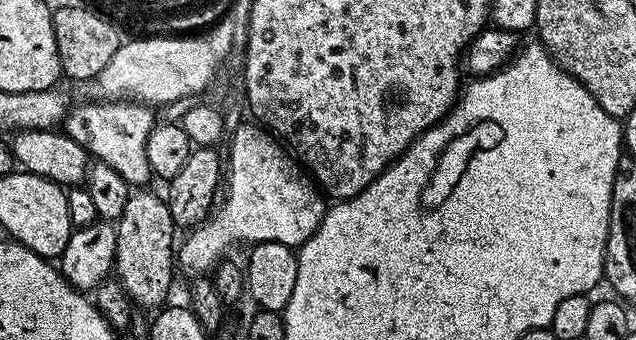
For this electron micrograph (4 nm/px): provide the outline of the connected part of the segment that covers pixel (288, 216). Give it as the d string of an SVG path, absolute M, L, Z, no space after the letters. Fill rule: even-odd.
M253 125L236 127L234 139L229 139L232 174L228 179L230 192L225 199L230 206L220 222L225 232L239 232L245 244L279 242L291 248L301 247L317 232L328 209L327 203L322 203L319 187L291 157L287 147L269 130Z

